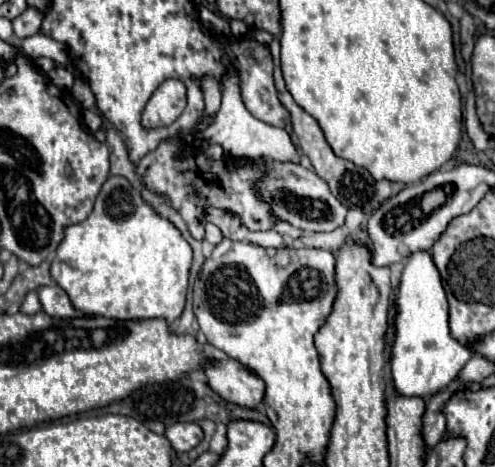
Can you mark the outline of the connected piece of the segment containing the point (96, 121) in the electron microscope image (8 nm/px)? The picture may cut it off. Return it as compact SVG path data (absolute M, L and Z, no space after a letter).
M83 110L83 122L89 128L89 132L97 132L101 128L101 116L91 110Z

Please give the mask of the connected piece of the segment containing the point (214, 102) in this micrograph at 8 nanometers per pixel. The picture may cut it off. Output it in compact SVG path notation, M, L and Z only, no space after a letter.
M203 78L201 80L201 88L205 92L205 102L207 102L207 114L215 114L219 110L221 104L221 90L219 90L219 82L215 78Z

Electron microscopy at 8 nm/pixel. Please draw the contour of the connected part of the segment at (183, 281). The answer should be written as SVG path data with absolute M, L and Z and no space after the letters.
M109 176L95 200L95 208L89 214L87 220L73 224L65 230L65 238L57 248L57 256L51 262L51 278L69 294L73 306L77 310L81 310L83 314L89 316L107 316L107 318L115 318L115 320L135 320L135 318L165 318L169 324L181 316L183 306L185 306L185 294L187 294L187 278L189 278L189 268L191 268L191 246L187 244L187 240L181 236L181 232L175 228L175 224L171 224L167 218L159 216L139 194L139 190L135 190L131 186L131 182L123 176Z

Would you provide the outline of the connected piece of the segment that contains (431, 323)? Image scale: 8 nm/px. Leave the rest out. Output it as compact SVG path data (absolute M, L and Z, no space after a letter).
M421 250L409 256L407 266L403 268L401 280L399 280L399 288L397 288L397 316L395 316L395 340L393 340L393 350L391 350L391 376L393 376L393 384L397 388L399 394L405 396L421 396L427 398L431 396L431 392L439 392L443 390L459 372L461 368L467 364L467 360L471 358L471 350L463 344L459 344L457 340L453 340L453 336L449 334L449 306L443 284L441 284L441 276L439 270L433 262L431 252Z

